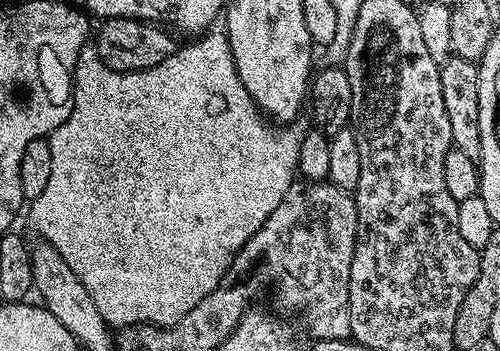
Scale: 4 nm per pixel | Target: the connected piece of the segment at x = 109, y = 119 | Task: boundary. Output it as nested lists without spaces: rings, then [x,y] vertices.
[[[210,28],[200,35],[190,46],[182,45],[174,54],[167,56],[167,60],[163,60],[159,64],[155,64],[146,70],[136,72],[122,72],[114,70],[107,63],[101,61],[101,53],[96,48],[86,48],[81,51],[81,61],[73,70],[73,110],[67,116],[67,120],[63,124],[59,124],[59,128],[55,128],[53,133],[49,135],[49,147],[51,148],[51,180],[47,180],[47,188],[43,188],[43,192],[39,192],[37,198],[32,199],[29,210],[29,222],[37,229],[37,234],[41,238],[46,238],[48,245],[55,251],[59,252],[59,256],[69,265],[71,272],[75,272],[77,279],[83,284],[83,288],[87,288],[87,292],[91,292],[91,300],[95,300],[95,308],[99,308],[99,316],[103,316],[103,320],[108,322],[113,328],[132,328],[135,326],[160,326],[166,328],[174,326],[177,322],[181,322],[185,316],[197,304],[222,285],[225,275],[229,273],[233,259],[245,247],[247,240],[256,232],[261,225],[267,220],[267,216],[271,212],[275,212],[275,208],[279,208],[279,204],[285,199],[285,194],[289,191],[292,176],[295,176],[294,167],[297,166],[297,143],[296,137],[285,134],[282,138],[273,138],[273,134],[264,126],[262,115],[256,106],[253,105],[251,96],[247,92],[247,88],[243,88],[243,80],[239,80],[239,72],[237,66],[233,62],[233,53],[229,47],[229,36],[221,28]]]

